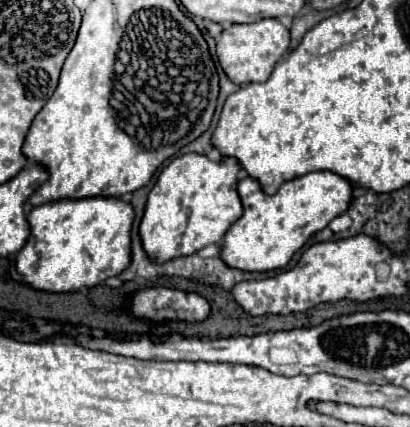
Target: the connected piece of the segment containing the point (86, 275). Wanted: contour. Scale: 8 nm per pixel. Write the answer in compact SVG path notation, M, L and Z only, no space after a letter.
M78 198L78 200L54 200L34 206L28 214L32 234L26 246L18 252L16 270L24 276L24 282L38 290L48 292L70 292L84 286L98 286L110 276L118 276L130 266L130 230L134 222L134 208L122 198Z

